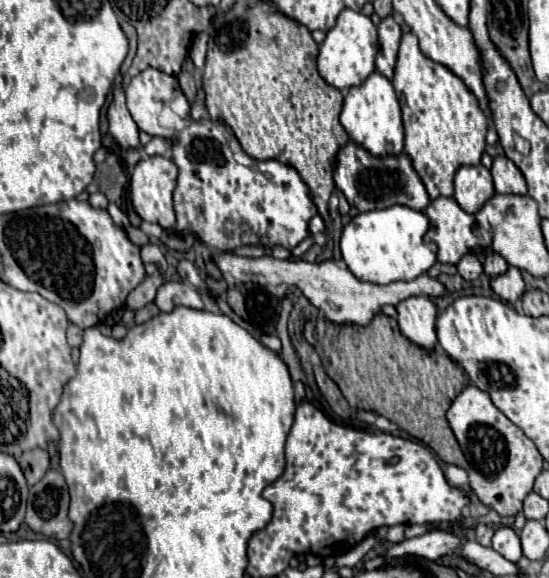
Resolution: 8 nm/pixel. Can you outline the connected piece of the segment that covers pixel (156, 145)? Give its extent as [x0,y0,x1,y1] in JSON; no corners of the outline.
[144,138,172,158]

